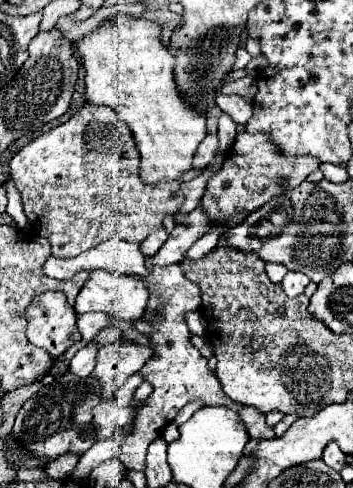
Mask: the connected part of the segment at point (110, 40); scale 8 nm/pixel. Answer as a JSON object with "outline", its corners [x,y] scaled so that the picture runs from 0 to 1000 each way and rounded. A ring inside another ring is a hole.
{"outline":[[[334,33],[238,74],[221,98],[244,139],[244,201],[261,213],[312,217],[363,254],[402,316],[402,373],[442,381],[470,369],[510,369],[544,344],[555,303],[589,266],[584,238],[527,213],[493,172],[493,115],[453,86],[448,49],[408,37]]]}

